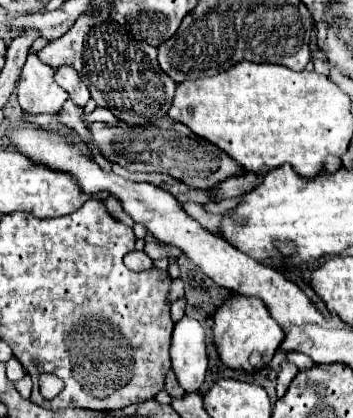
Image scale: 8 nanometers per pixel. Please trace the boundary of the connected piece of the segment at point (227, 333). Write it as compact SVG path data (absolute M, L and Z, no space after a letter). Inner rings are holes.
M235 293L217 309L213 321L215 321L213 337L217 353L221 361L231 369L245 369L245 371L265 369L285 339L283 327L279 327L279 323L271 317L267 305L261 299L251 299Z

